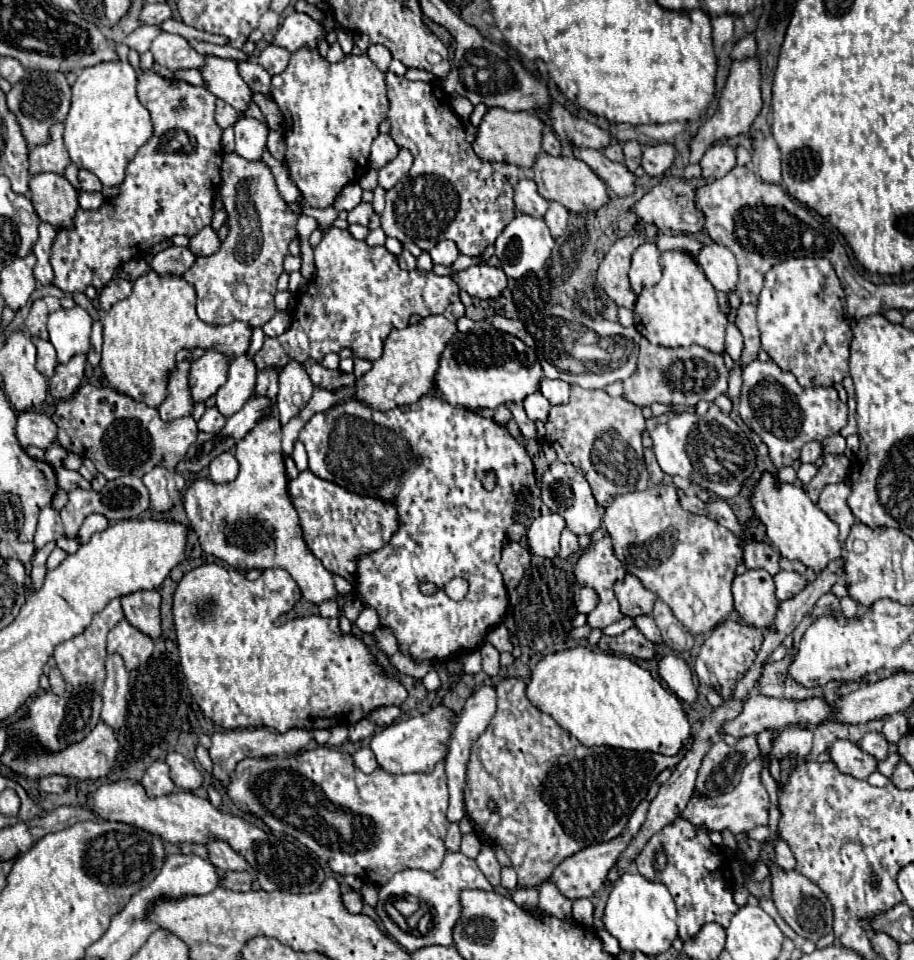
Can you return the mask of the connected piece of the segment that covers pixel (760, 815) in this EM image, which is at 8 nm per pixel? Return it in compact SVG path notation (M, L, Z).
M759 755L757 759L753 759L745 771L743 777L739 781L739 785L731 791L731 793L723 793L715 799L701 799L701 797L691 797L687 809L683 811L683 817L689 819L691 823L699 825L705 831L723 831L723 829L731 829L733 833L745 833L755 829L757 825L767 825L767 809L769 809L769 795L767 789L761 783L761 769L765 765L763 755Z

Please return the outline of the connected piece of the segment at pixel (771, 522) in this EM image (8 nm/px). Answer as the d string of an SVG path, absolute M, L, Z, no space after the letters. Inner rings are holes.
M763 473L761 481L753 489L751 501L755 513L767 527L767 537L773 545L779 547L779 553L783 557L791 561L801 561L815 573L821 573L829 561L843 557L843 549L837 539L837 525L807 497L807 493L801 487L781 483L781 489L777 489L773 475Z

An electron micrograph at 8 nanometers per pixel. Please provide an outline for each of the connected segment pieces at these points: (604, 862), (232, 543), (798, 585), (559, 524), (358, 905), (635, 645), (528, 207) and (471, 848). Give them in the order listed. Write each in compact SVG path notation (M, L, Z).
M643 799L643 801L637 805L637 809L633 811L633 815L631 815L631 819L629 819L629 823L627 823L623 835L619 835L619 839L613 839L611 843L599 843L599 845L595 845L595 847L587 847L587 849L575 853L575 855L567 857L565 861L561 861L561 863L553 869L549 881L551 881L553 885L557 885L557 889L559 889L567 899L571 899L571 901L573 901L573 899L579 899L579 897L593 897L593 895L603 887L607 873L609 873L609 869L615 865L615 861L617 861L617 857L621 855L621 851L629 845L629 841L637 835L637 831L639 831L641 825L645 823L647 811L649 811L649 801Z
M273 413L259 419L236 444L235 457L239 461L239 475L235 481L219 485L209 479L197 479L185 491L183 505L193 531L199 537L201 549L239 571L281 567L295 579L303 597L315 605L335 599L337 589L333 577L309 551L287 491L279 415Z
M779 571L773 579L775 579L775 597L779 601L787 601L795 597L807 585L807 579L795 571Z
M549 513L549 515L537 517L527 531L527 541L529 541L531 553L545 557L545 559L557 557L559 537L561 537L563 529L565 529L565 521L561 515Z
M347 891L341 895L341 901L349 913L361 913L363 909L363 897L357 891Z
M629 629L615 637L601 637L599 649L629 655L635 659L651 659L655 655L653 643L639 629Z
M521 179L515 187L515 205L517 211L531 217L543 217L549 209L549 201L539 195L537 185L531 179Z
M470 833L464 836L464 851L462 851L462 853L469 855L469 858L476 859L481 851L481 847L482 843L475 833Z

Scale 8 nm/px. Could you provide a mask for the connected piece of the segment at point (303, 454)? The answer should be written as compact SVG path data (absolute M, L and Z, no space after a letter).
M297 441L297 443L295 443L293 459L295 459L295 463L297 463L297 469L299 469L299 471L307 471L307 451L305 451L305 447L303 447L303 443L301 443L301 441Z

